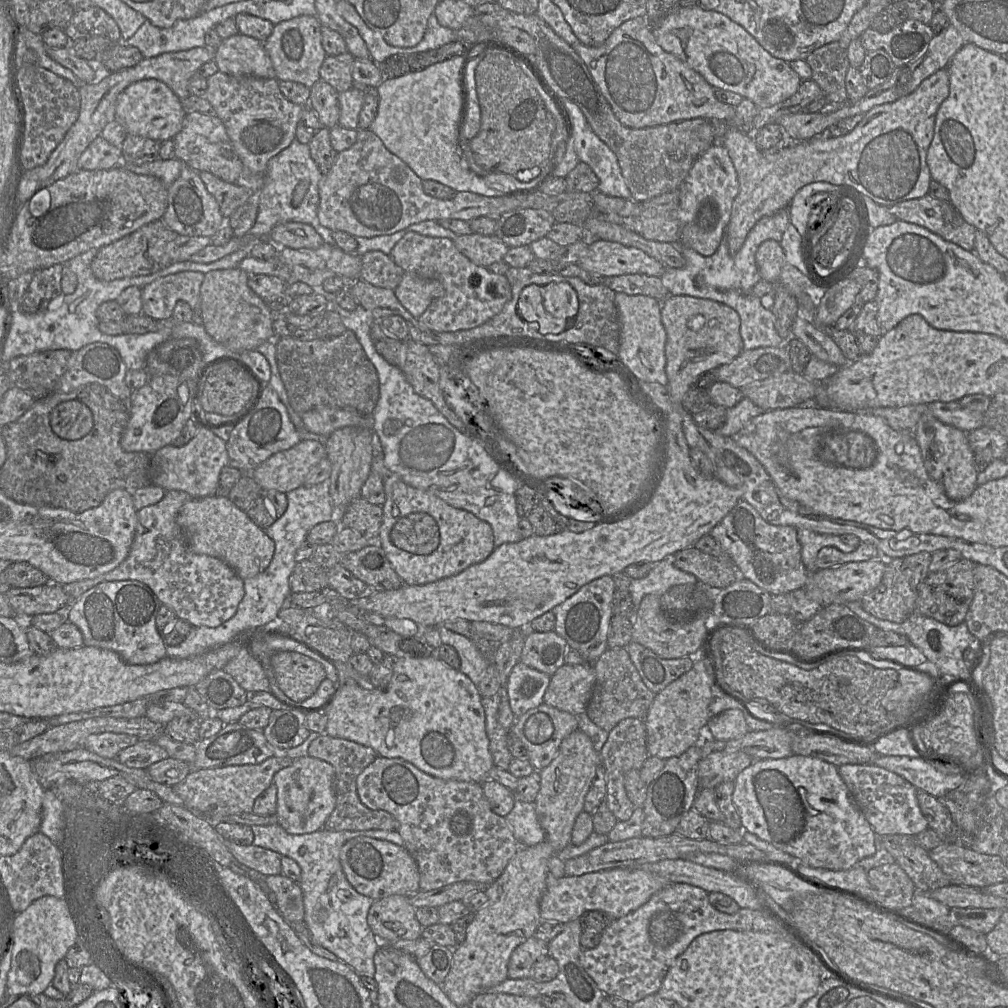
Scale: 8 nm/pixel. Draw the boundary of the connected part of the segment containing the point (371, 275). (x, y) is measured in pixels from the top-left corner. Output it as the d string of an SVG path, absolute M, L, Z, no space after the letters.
M369 251L361 257L360 279L377 287L395 290L405 271L381 251Z

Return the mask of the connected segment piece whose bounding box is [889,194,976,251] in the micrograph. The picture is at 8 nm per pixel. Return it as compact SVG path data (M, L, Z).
M927 194L921 198L893 205L889 207L889 210L898 220L922 226L967 251L974 251L976 228L967 223L949 201L943 201Z

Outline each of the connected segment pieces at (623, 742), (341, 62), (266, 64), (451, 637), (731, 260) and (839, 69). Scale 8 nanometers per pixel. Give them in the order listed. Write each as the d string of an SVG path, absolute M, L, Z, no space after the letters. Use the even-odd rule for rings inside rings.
M637 718L623 719L609 732L608 738L600 751L600 760L605 768L607 784L605 802L618 821L630 819L635 810L626 793L624 776L630 770L640 770L648 757L644 720Z
M347 51L337 56L329 56L320 67L320 79L331 85L338 93L345 92L353 87L351 75L355 58Z
M241 33L222 40L215 49L215 62L227 75L275 78L264 43Z
M445 628L439 629L442 644L452 646L460 657L460 671L477 686L492 663L467 637Z
M788 207L773 215L762 217L749 231L743 245L734 255L729 253L725 237L721 240L716 251L707 256L702 256L689 247L679 245L685 259L685 265L682 268L666 268L660 276L661 281L670 295L709 299L734 309L740 318L740 335L745 351L760 347L781 346L788 339L779 336L775 328L775 316L771 307L764 306L761 298L752 295L751 292L753 286L761 279L755 261L758 246L765 240L780 242L789 222ZM698 275L704 278L704 285L700 288L694 284L694 278Z
M831 42L814 50L805 61L812 70L811 80L819 85L828 102L847 101L845 78L850 64L846 49Z

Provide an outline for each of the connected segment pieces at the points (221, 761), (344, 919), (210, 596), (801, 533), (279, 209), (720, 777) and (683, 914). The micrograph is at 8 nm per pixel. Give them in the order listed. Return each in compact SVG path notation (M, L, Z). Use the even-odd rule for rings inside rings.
M239 722L224 724L217 734L199 740L195 745L196 756L194 762L190 764L191 771L233 765L260 764L267 758L280 753L267 741L263 731L249 729Z
M278 824L253 825L251 828L255 846L290 857L300 866L299 885L303 894L304 922L312 940L336 955L340 961L351 967L358 975L374 978L374 955L381 943L367 922L368 911L374 900L359 894L350 885L343 872L339 856L343 845L358 836L387 840L397 846L404 847L404 841L400 834L397 831L386 830L328 831L322 828L309 834L293 835Z
M170 490L156 504L137 511L133 542L125 560L115 569L92 579L63 585L70 602L68 608L86 591L101 582L137 580L147 585L160 602L170 607L177 618L190 625L216 627L229 620L244 596L244 582L223 561L193 553L187 546L177 516L181 507L193 498L184 491Z
M797 529L797 537L801 545L802 561L808 572L815 572L816 557L823 547L834 547L843 553L849 553L856 548L844 544L837 535L818 534L807 529Z
M296 138L291 144L269 161L265 171L265 182L257 194L258 214L253 227L243 236L246 239L268 239L272 228L281 223L298 222L311 225L322 237L324 243L336 245L333 231L320 224L318 219L319 182L323 174L310 154L308 144L300 143ZM303 185L306 195L301 203L293 206L294 190Z
M741 751L711 752L706 757L702 757L698 764L699 790L714 789L723 782L734 782L739 773L754 761L754 758Z
M670 883L641 907L612 922L601 933L599 944L592 949L583 949L579 960L587 974L607 997L620 997L633 1004L648 995L655 994L674 960L682 954L699 935L717 930L774 932L791 938L803 946L783 925L774 911L740 908L735 914L717 910L709 901L708 892L687 883Z

